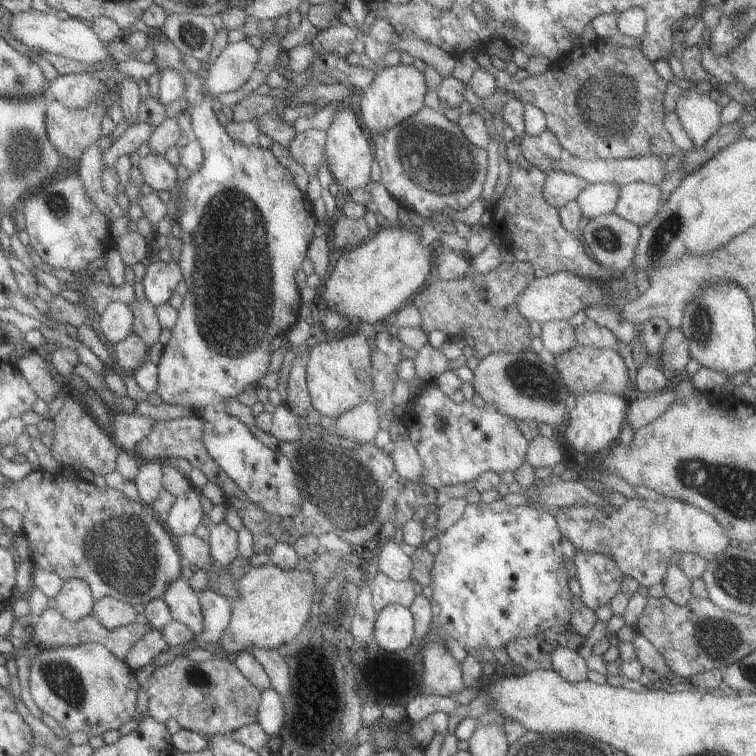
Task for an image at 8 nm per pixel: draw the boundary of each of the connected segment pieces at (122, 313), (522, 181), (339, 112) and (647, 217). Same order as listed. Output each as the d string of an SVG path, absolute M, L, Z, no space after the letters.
M113 301L103 308L96 331L112 346L132 331L132 324L131 308L121 301Z
M512 141L505 144L505 158L510 168L509 183L505 192L491 202L490 230L500 236L500 241L517 261L528 262L535 277L544 277L554 271L571 272L579 278L601 282L611 274L605 266L594 261L585 251L577 232L567 232L561 226L558 212L549 206L542 195L545 174L531 166L521 155L519 146Z
M339 106L335 108L335 116L329 124L329 128L324 130L325 140L323 147L323 159L327 163L327 170L331 173L336 184L340 184L347 191L356 188L365 189L370 180L369 166L373 161L369 142L363 136L359 124L353 115L354 106Z
M643 181L619 185L617 204L612 213L642 227L647 224L658 211L661 203L661 192L658 185Z

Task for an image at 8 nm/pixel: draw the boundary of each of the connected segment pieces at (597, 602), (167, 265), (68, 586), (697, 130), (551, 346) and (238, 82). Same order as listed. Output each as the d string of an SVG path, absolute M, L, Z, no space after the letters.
M576 552L573 563L574 578L581 587L579 597L585 608L594 611L620 592L623 574L617 570L613 560L603 554Z
M175 261L145 263L145 274L142 277L143 294L154 307L159 306L167 302L181 279L181 270Z
M78 578L64 580L54 599L57 612L71 622L87 616L94 603L87 584Z
M689 84L689 89L675 100L674 111L682 129L697 149L702 148L719 128L721 108L707 94L691 91L692 87L693 84Z
M563 319L541 323L538 337L541 340L542 350L552 357L566 352L576 343L573 326L569 326L569 322Z
M245 38L227 43L203 76L203 94L213 100L217 94L241 88L247 82L257 56L258 50Z

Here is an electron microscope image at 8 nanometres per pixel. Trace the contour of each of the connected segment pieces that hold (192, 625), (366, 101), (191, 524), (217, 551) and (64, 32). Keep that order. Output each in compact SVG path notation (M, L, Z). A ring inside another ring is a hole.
M181 576L175 578L163 592L161 600L168 607L173 621L184 624L194 635L201 632L202 616L197 594L189 588L187 580Z
M398 63L379 70L375 74L373 82L361 90L361 100L355 107L359 109L361 120L369 132L379 134L379 132L389 130L419 112L425 106L423 96L429 89L423 83L423 73L419 72L412 64Z
M193 487L188 492L175 496L163 526L177 536L192 534L195 527L201 524L203 515L199 503L200 496L200 492Z
M225 522L209 528L208 548L210 558L218 567L227 568L239 553L237 549L237 531L232 530Z
M33 9L21 14L11 14L7 23L7 31L15 40L30 48L36 48L49 54L65 56L69 60L83 62L87 66L95 66L99 62L112 60L107 52L107 43L101 42L88 23L79 19L59 17L56 12L39 12Z

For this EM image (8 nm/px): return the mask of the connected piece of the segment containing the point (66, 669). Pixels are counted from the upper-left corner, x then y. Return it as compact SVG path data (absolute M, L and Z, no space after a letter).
M97 643L43 648L30 660L27 684L33 704L42 714L53 718L65 734L81 730L89 737L101 736L107 730L117 730L123 722L131 720L136 714L135 698L139 684L135 680L134 671L125 664L124 660L115 658L107 648Z

